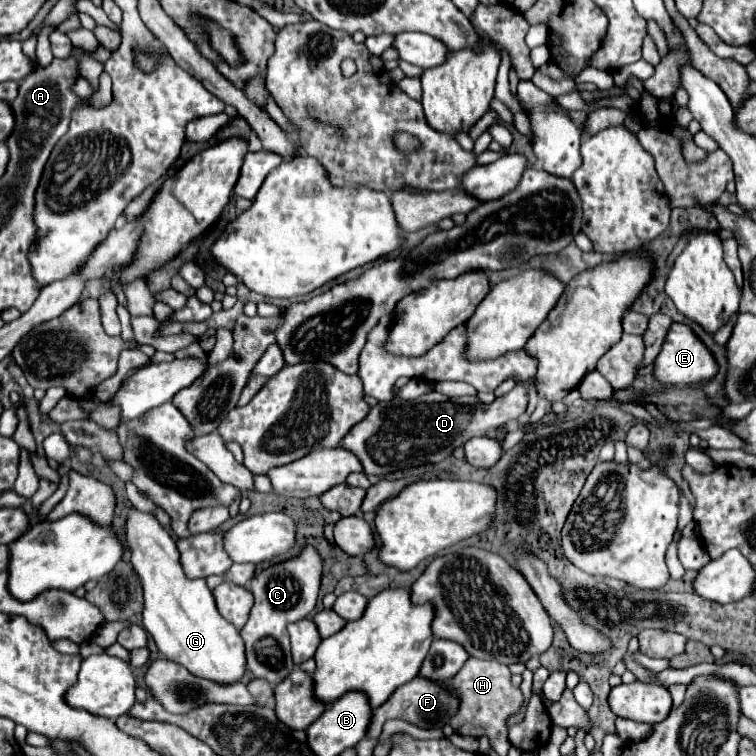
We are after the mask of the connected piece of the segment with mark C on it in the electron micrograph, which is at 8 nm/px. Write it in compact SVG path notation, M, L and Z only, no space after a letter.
M306 545L302 553L298 553L292 559L286 559L282 563L258 571L250 579L250 593L254 595L254 605L250 609L250 619L242 627L240 635L246 643L248 669L254 673L254 677L266 679L268 683L276 685L288 673L294 671L286 625L304 619L314 609L320 581L322 581L322 557L312 545Z

